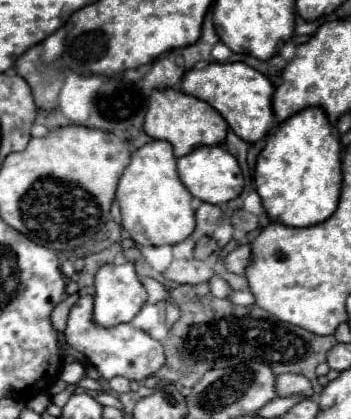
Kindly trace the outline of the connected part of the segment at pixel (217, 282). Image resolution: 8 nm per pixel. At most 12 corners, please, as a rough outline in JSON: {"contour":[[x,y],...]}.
{"contour":[[212,277],[208,281],[214,297],[228,297],[230,287],[224,279]]}

